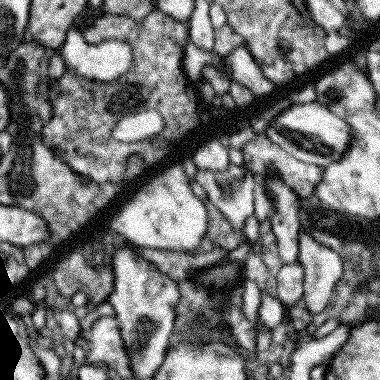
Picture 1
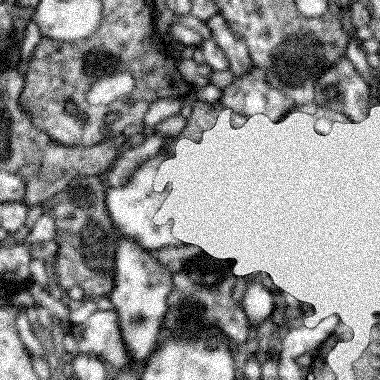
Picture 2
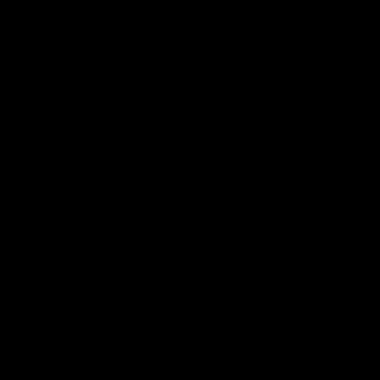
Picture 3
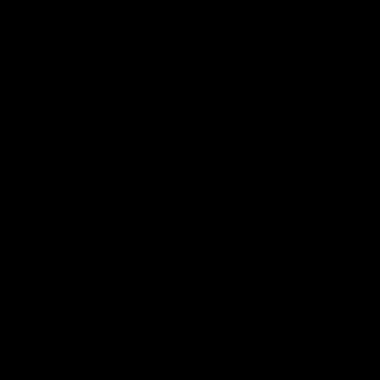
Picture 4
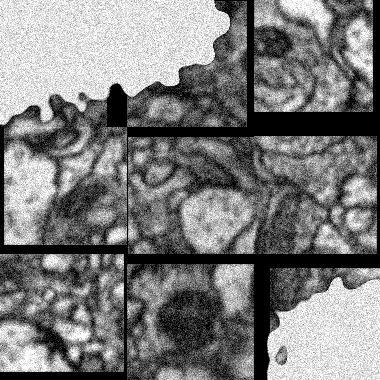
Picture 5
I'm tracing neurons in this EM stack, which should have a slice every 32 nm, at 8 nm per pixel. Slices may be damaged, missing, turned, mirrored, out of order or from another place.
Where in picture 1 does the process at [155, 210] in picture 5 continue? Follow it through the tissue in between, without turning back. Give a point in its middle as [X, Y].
[221, 235]

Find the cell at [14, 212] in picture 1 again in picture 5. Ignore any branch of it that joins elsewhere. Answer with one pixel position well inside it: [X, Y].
[357, 190]

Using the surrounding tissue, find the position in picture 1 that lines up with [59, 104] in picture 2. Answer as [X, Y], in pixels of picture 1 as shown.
[81, 137]

